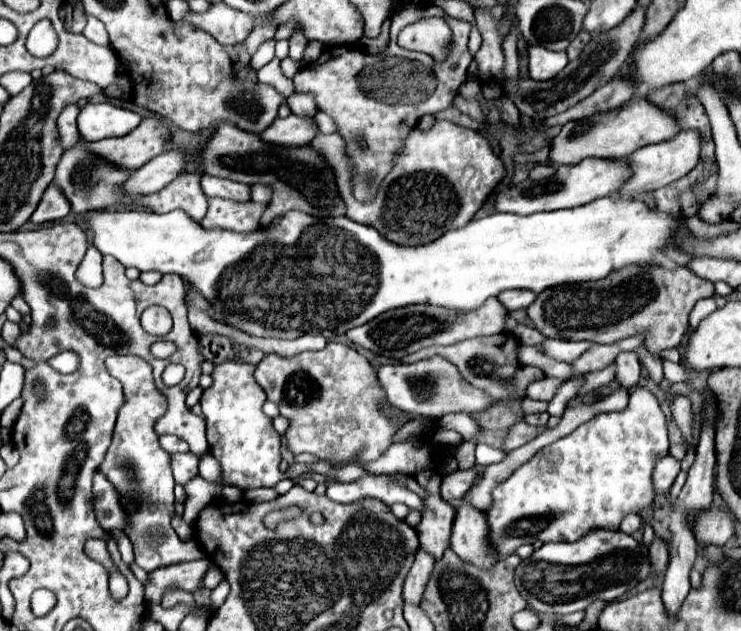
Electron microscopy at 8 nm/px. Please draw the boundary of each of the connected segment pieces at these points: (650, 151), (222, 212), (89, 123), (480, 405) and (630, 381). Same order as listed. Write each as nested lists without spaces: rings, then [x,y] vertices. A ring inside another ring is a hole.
[[[685,129],[679,135],[675,135],[673,139],[637,149],[633,155],[629,155],[633,177],[627,181],[627,185],[623,185],[623,189],[619,191],[619,197],[635,197],[639,193],[657,191],[659,187],[665,187],[665,185],[681,179],[697,165],[699,151],[701,151],[701,133],[697,129]]]
[[[213,197],[209,199],[207,217],[201,221],[205,229],[231,229],[231,231],[255,231],[259,229],[259,219],[265,211],[261,203],[235,203],[229,199]]]
[[[87,103],[79,113],[79,131],[85,141],[123,137],[141,123],[141,115],[111,103]]]
[[[443,357],[423,359],[411,365],[401,363],[387,363],[377,367],[377,379],[389,399],[389,403],[401,411],[441,419],[447,413],[477,413],[489,407],[493,401],[487,397],[485,391],[469,385],[455,365],[451,365]]]
[[[633,351],[621,353],[615,363],[617,363],[617,373],[615,373],[617,383],[623,387],[635,387],[639,381],[639,371],[641,371],[641,363],[637,355]]]

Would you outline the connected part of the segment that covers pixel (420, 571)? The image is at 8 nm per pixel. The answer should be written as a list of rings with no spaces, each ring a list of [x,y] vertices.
[[[417,551],[415,563],[405,579],[405,587],[403,587],[403,601],[405,603],[413,603],[419,605],[421,597],[423,597],[423,589],[431,577],[431,569],[433,569],[433,557],[425,551]]]

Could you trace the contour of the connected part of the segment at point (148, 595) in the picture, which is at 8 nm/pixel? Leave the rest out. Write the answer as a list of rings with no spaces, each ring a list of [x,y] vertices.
[[[199,559],[199,561],[183,561],[179,565],[169,565],[157,569],[155,573],[149,573],[144,593],[146,603],[150,606],[160,604],[163,595],[172,587],[183,591],[199,589],[201,579],[209,567],[213,567],[209,559]]]

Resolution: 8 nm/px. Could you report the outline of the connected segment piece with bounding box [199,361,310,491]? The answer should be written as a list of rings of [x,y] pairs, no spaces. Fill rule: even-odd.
[[[221,363],[215,367],[213,375],[213,385],[203,391],[201,397],[201,409],[207,421],[207,441],[209,441],[209,451],[211,455],[221,463],[223,467],[223,485],[235,485],[243,491],[255,489],[255,487],[275,487],[281,479],[295,479],[301,474],[308,473],[310,465],[293,464],[285,472],[279,471],[281,463],[281,435],[273,429],[273,419],[267,417],[261,407],[267,401],[261,385],[257,385],[253,377],[255,365],[249,363]]]

